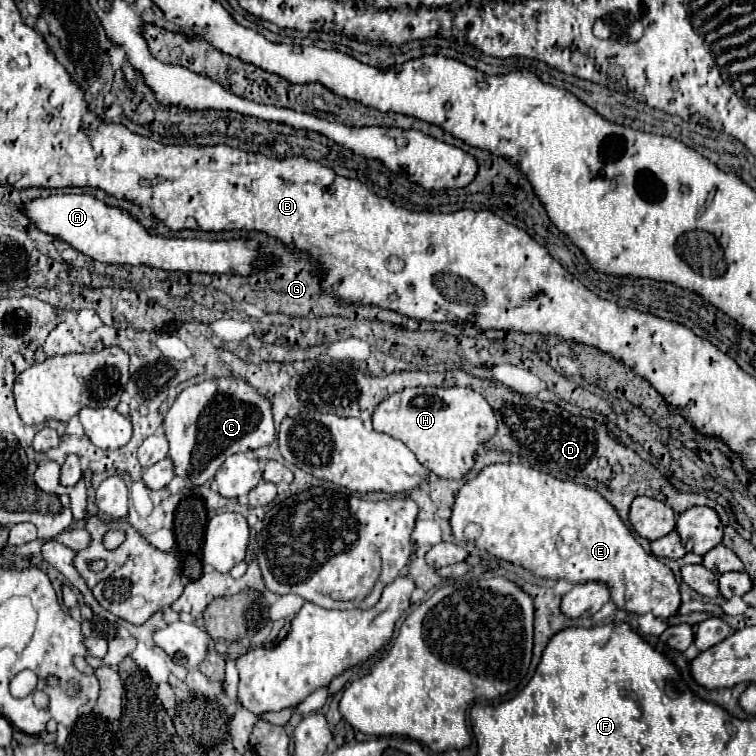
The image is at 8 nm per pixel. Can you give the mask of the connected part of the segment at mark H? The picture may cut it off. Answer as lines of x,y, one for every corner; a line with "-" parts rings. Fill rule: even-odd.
415,387
403,389
389,399
385,399
373,413
373,429
379,433
387,433
399,441
403,441
425,465
431,473
443,479
463,479
475,465
477,449
487,443
497,431
495,409
487,403
487,399
467,387

